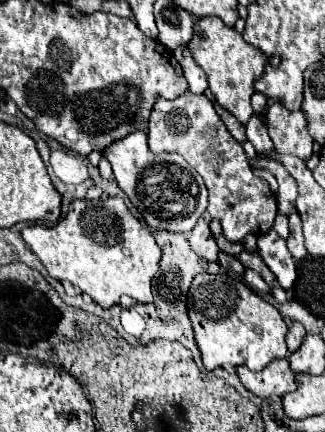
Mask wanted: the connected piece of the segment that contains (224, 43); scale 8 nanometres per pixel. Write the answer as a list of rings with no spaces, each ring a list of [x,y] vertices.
[[[213,16],[201,18],[195,24],[195,34],[187,48],[191,50],[193,60],[207,74],[209,90],[213,92],[217,104],[227,108],[241,124],[245,124],[245,120],[249,120],[249,116],[253,116],[249,98],[255,92],[253,82],[263,74],[265,56],[257,48],[245,44],[245,40],[241,38],[241,34],[235,28],[225,26],[219,18],[213,18]]]

